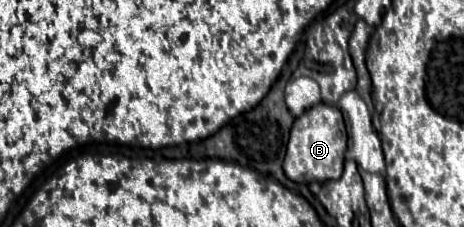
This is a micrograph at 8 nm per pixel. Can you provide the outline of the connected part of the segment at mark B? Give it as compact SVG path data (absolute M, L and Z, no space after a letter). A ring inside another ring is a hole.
M319 103L295 119L287 143L283 171L295 183L313 183L313 181L323 183L339 179L343 173L345 149L347 149L347 133L341 111L335 105Z

